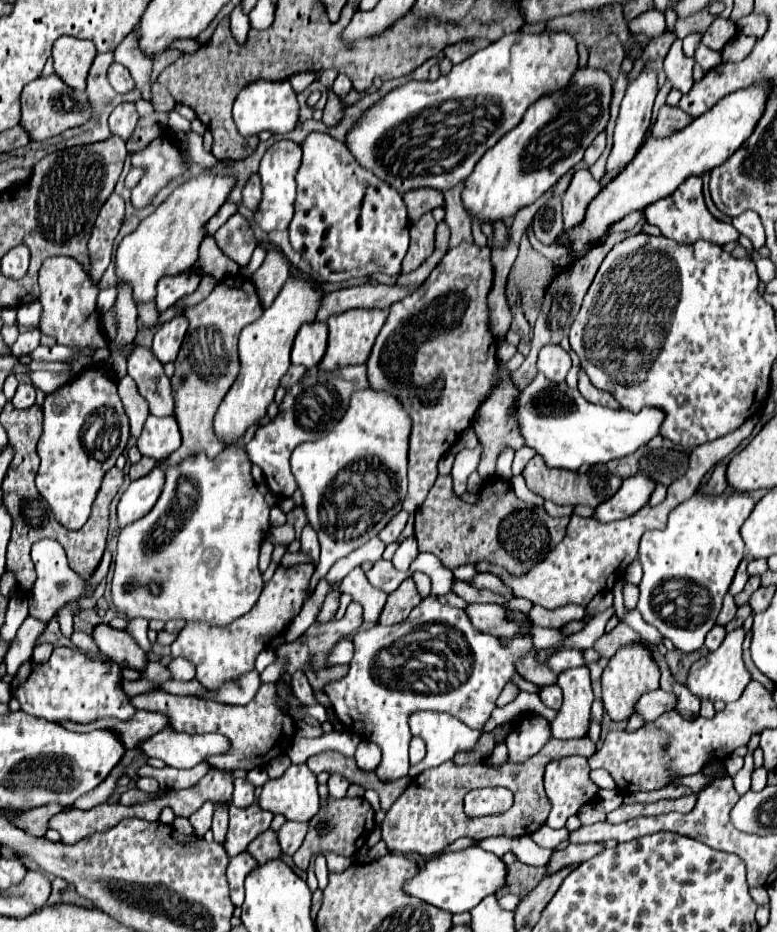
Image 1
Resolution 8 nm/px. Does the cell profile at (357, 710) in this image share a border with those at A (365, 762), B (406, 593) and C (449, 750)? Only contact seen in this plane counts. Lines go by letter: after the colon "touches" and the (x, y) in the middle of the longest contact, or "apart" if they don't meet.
A: touches (378, 749)
B: touches (404, 618)
C: touches (441, 711)

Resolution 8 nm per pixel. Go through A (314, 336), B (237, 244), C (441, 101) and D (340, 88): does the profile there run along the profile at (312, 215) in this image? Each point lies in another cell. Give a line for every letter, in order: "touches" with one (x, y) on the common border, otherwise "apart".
A: apart
B: apart
C: touches (371, 170)
D: apart

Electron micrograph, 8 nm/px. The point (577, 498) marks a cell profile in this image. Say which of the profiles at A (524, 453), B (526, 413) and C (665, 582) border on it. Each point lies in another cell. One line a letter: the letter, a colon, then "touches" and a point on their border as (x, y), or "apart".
A: touches (528, 462)
B: touches (555, 466)
C: apart

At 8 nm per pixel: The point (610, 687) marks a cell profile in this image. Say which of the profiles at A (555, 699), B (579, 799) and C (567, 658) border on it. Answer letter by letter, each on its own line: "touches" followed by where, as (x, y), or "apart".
A: apart
B: apart
C: apart

